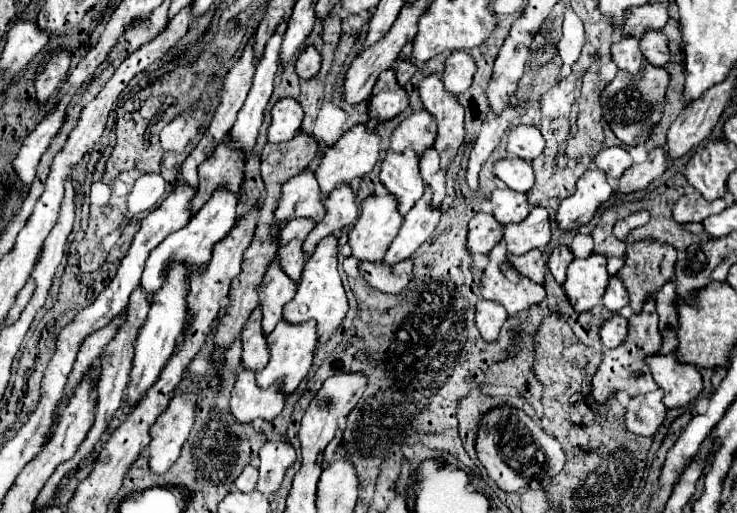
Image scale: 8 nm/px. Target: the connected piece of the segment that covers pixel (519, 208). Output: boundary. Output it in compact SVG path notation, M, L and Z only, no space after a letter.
M502 188L502 190L494 190L492 198L490 198L492 206L494 206L494 218L506 226L510 222L522 222L528 214L530 214L530 204L528 204L528 196L526 194L518 194L510 188Z

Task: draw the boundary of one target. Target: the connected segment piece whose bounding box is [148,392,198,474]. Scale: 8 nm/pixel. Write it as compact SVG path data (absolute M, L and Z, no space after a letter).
M194 392L176 394L170 400L170 408L158 418L158 422L150 428L150 470L156 474L166 472L176 458L196 420L196 400Z

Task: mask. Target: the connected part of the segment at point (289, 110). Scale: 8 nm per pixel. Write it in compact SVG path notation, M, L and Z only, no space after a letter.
M282 98L272 108L272 126L268 128L268 142L288 142L302 126L302 106L294 98Z

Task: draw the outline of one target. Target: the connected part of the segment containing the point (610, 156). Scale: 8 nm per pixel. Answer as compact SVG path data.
M612 146L612 148L604 148L602 152L598 152L598 156L594 158L594 166L602 170L608 178L616 180L618 176L622 176L626 168L632 166L632 158L624 148Z

